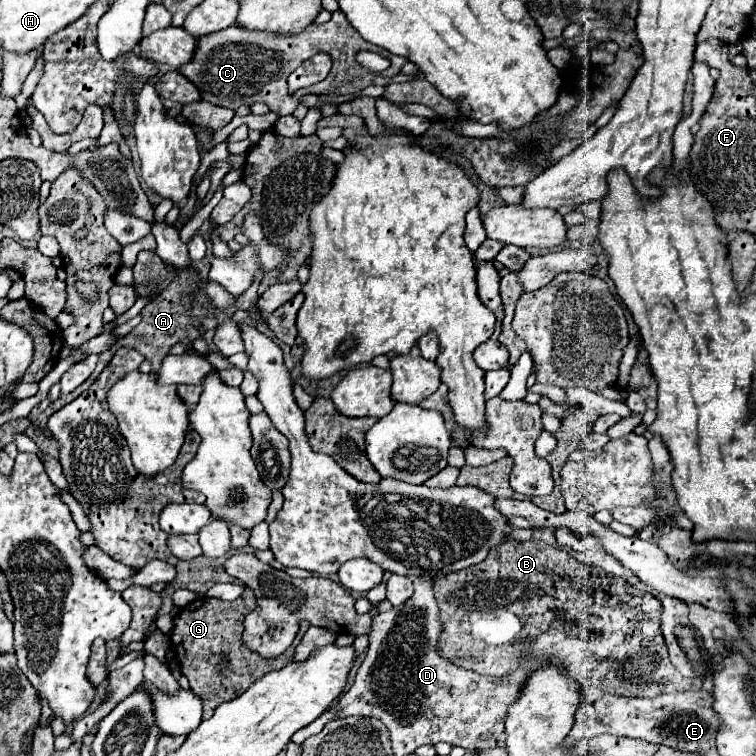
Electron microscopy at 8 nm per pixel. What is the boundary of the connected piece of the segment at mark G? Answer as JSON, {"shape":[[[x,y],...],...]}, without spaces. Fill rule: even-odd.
{"shape":[[[245,588],[241,598],[233,600],[233,602],[223,602],[223,600],[205,598],[205,596],[195,598],[191,604],[181,608],[181,612],[173,620],[175,630],[169,636],[171,650],[181,664],[181,672],[189,678],[191,690],[203,700],[203,718],[211,718],[211,714],[215,712],[215,708],[221,702],[229,702],[229,700],[237,698],[247,686],[251,686],[263,674],[289,664],[289,660],[295,652],[295,646],[289,646],[285,650],[285,654],[267,660],[267,658],[257,656],[253,650],[249,650],[243,644],[243,640],[241,640],[243,620],[253,608],[255,608],[255,594],[253,594],[253,590]],[[221,654],[227,654],[227,658],[229,658],[227,670],[217,670],[217,666],[223,658]]]}

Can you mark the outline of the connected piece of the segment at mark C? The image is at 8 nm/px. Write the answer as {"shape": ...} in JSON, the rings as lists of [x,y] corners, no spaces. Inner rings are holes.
{"shape":[[[337,10],[337,12],[333,12],[333,18],[327,24],[311,24],[299,36],[283,36],[283,38],[275,36],[273,38],[271,34],[265,34],[265,32],[257,34],[257,32],[249,32],[239,26],[229,26],[217,34],[203,36],[203,38],[199,38],[193,60],[189,64],[181,66],[179,72],[185,78],[189,78],[201,90],[203,100],[207,100],[211,104],[237,110],[243,104],[253,106],[257,102],[263,102],[269,106],[271,112],[275,112],[279,116],[289,116],[297,108],[297,100],[305,94],[317,94],[317,96],[319,94],[357,94],[363,88],[367,88],[369,84],[373,84],[373,80],[377,76],[383,76],[383,78],[397,76],[405,62],[407,60],[393,56],[387,50],[365,42],[357,34],[357,30],[353,30],[353,26],[347,22],[345,14],[341,10]],[[361,50],[377,52],[377,54],[389,58],[391,66],[381,74],[367,72],[365,68],[357,68],[355,56]],[[317,52],[325,52],[331,56],[333,68],[331,68],[329,76],[311,88],[299,90],[295,96],[289,96],[287,76],[295,68],[299,68],[305,60],[315,56]]]}

